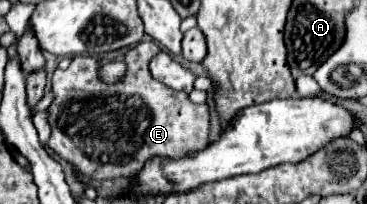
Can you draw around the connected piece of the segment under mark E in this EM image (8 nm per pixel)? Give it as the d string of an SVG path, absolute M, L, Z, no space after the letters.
M142 41L126 53L128 73L122 83L104 85L98 79L98 59L80 55L74 57L68 69L56 69L52 75L52 91L56 99L50 105L50 125L52 133L46 141L46 147L56 153L60 159L72 165L76 171L76 179L94 179L94 181L108 181L108 179L134 179L138 171L144 167L146 161L152 157L162 159L182 159L200 151L208 141L208 105L196 105L188 99L188 93L174 91L164 83L158 83L148 69L150 59L158 53L158 45L150 41Z

